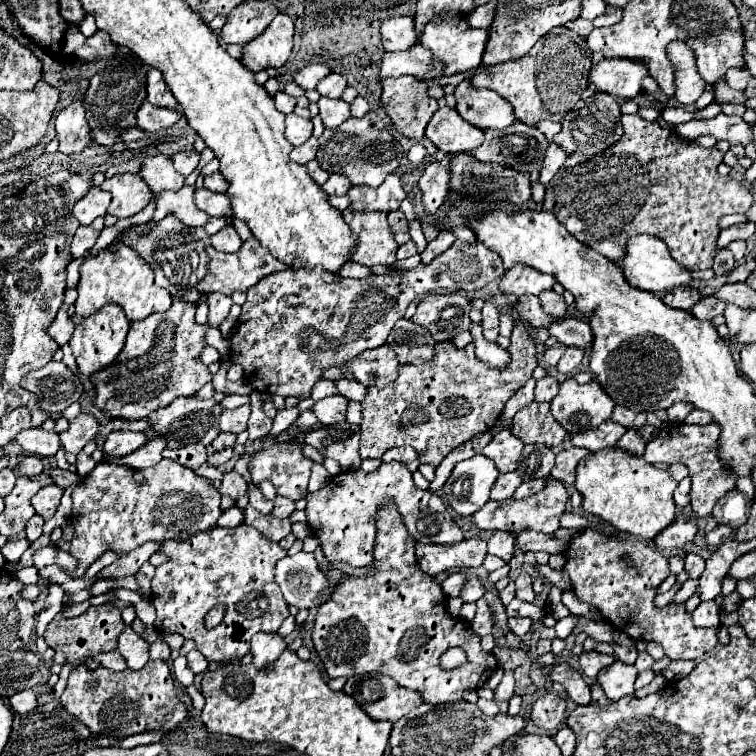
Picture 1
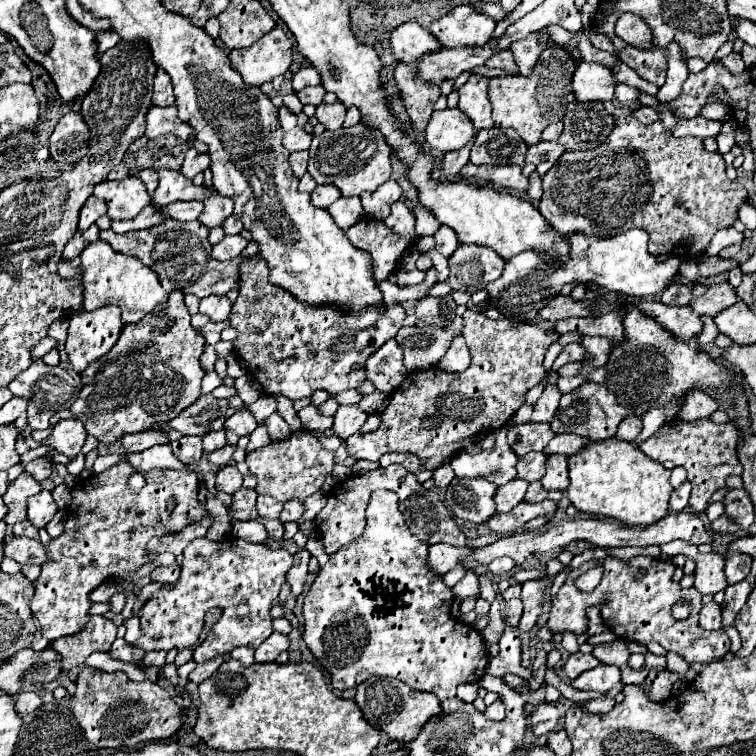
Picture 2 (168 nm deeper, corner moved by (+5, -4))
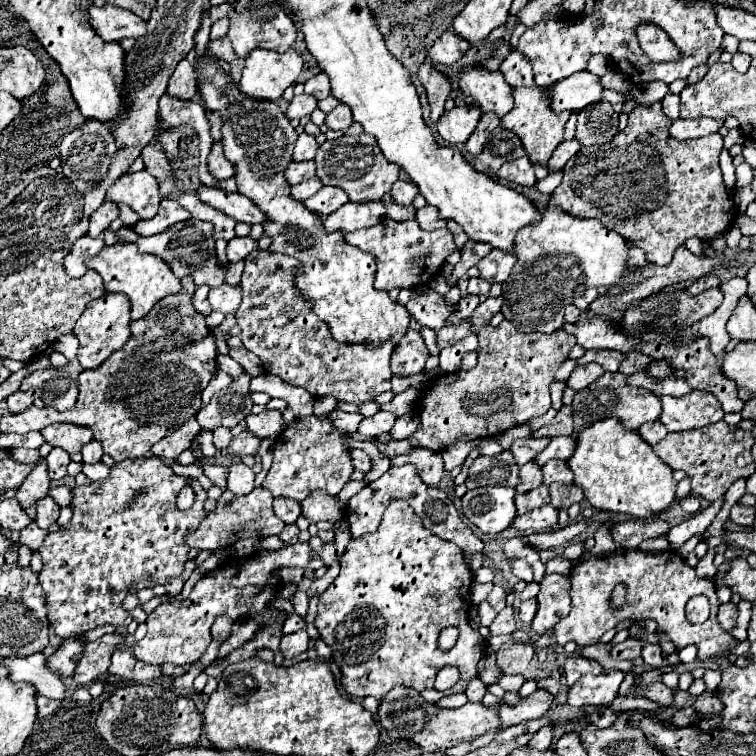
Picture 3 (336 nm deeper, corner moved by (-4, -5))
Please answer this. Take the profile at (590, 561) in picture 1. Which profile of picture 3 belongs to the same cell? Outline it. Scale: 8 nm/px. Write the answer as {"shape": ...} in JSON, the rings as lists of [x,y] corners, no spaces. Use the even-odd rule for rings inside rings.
{"shape":[[[616,549],[612,553],[590,557],[574,565],[570,569],[570,583],[572,611],[552,631],[552,637],[558,645],[574,641],[578,649],[584,649],[598,643],[600,637],[608,629],[614,629],[622,619],[654,619],[658,623],[658,629],[664,631],[678,649],[686,645],[696,645],[700,661],[710,659],[720,649],[736,647],[732,635],[724,631],[716,619],[716,607],[720,607],[720,601],[716,605],[716,583],[712,579],[698,577],[696,569],[690,567],[676,551],[644,553],[640,549]],[[620,583],[626,587],[626,601],[620,607],[612,607],[610,595]],[[696,595],[706,595],[712,605],[712,615],[702,625],[692,625],[686,619],[686,603]]]}

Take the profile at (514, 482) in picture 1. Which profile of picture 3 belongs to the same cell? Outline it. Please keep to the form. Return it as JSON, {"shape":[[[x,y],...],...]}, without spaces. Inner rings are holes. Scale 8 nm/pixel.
{"shape":[[[540,485],[538,489],[532,489],[524,495],[516,495],[516,507],[518,507],[518,513],[528,513],[532,509],[538,509],[542,505],[548,505],[550,503],[550,491],[546,485]]]}

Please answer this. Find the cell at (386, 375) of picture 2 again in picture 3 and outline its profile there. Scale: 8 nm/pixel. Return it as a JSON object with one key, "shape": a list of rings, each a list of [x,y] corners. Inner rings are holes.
{"shape":[[[410,329],[392,353],[392,361],[390,361],[392,373],[402,375],[402,377],[422,373],[428,357],[430,357],[430,353],[424,345],[424,339],[422,339],[420,331]]]}

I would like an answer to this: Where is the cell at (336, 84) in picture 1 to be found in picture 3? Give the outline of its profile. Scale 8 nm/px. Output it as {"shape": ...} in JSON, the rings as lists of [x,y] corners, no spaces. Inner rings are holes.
{"shape":[[[296,95],[290,105],[288,105],[288,111],[286,111],[286,117],[288,119],[300,119],[304,115],[310,115],[314,109],[316,109],[318,101],[312,97],[312,95]]]}

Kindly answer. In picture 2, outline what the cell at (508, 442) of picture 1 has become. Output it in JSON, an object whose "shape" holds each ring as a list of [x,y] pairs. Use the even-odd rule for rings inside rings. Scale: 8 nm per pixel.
{"shape":[[[503,426],[495,432],[495,446],[491,452],[479,452],[469,456],[467,452],[457,452],[451,460],[455,476],[487,476],[493,484],[501,486],[517,476],[515,472],[517,456],[507,444],[507,428]]]}

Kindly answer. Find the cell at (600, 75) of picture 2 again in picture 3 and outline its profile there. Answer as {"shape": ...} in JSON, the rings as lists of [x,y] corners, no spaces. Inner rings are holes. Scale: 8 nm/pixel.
{"shape":[[[590,71],[572,73],[572,77],[566,77],[552,87],[548,87],[550,95],[550,109],[554,113],[560,111],[580,111],[584,109],[584,103],[596,103],[602,99],[604,87],[600,85],[600,79]]]}

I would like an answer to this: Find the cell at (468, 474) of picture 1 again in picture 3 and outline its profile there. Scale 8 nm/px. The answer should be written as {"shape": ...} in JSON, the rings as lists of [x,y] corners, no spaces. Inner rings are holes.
{"shape":[[[478,487],[462,497],[464,517],[482,533],[496,535],[512,525],[516,517],[512,487]]]}

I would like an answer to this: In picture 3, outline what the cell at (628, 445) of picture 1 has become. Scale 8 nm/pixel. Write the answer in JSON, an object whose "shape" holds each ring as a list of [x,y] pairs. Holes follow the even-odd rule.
{"shape":[[[692,391],[684,397],[668,397],[666,395],[666,397],[662,397],[662,405],[664,405],[664,409],[662,409],[660,421],[666,425],[668,431],[690,431],[696,427],[718,423],[724,417],[720,401],[716,401],[716,397],[708,391]]]}

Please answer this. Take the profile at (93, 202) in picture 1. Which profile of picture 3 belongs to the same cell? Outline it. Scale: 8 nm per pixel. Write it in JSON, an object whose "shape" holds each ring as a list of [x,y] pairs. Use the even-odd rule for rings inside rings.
{"shape":[[[102,203],[90,217],[90,229],[88,229],[88,235],[90,237],[98,237],[102,231],[108,229],[108,225],[118,217],[118,207],[116,203]]]}

